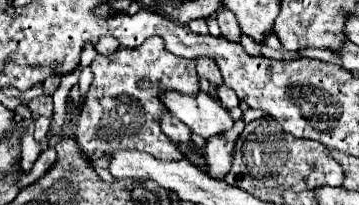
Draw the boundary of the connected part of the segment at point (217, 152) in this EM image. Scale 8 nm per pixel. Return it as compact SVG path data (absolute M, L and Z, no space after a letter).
M243 119L235 121L233 131L227 131L219 137L211 137L205 147L205 161L207 169L205 173L217 179L225 179L225 175L231 171L233 165L233 155L235 155L235 141L243 131Z

